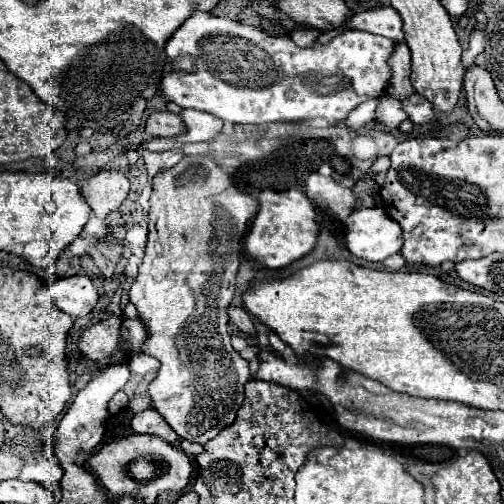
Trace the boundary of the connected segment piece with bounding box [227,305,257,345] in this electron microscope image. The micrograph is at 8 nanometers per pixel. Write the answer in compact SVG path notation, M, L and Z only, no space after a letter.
M231 305L229 311L227 311L227 315L229 315L229 321L231 321L237 329L241 329L243 333L249 333L249 335L253 337L253 339L247 339L249 345L255 345L257 333L255 333L255 327L253 327L253 323L251 323L251 319L249 319L249 313L247 313L243 307Z

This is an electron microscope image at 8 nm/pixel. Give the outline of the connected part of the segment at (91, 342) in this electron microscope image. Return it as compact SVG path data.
M107 317L89 327L79 341L81 355L95 359L99 365L123 363L125 353L119 343L119 323L121 317Z

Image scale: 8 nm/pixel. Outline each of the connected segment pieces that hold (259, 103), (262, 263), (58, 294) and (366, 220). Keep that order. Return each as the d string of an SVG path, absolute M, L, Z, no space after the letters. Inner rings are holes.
M195 11L165 45L169 65L165 65L163 71L161 91L167 103L177 103L181 109L205 111L235 125L265 125L311 117L325 117L329 123L339 123L361 101L379 97L385 91L391 77L387 59L393 53L393 47L395 43L387 37L347 29L335 35L325 47L313 43L311 47L301 49L291 37L269 37L257 27Z
M265 189L259 193L259 211L251 223L251 229L243 243L243 253L253 261L255 269L283 269L293 261L309 255L319 237L317 209L311 199L299 191L273 191Z
M81 275L57 279L55 283L49 285L49 293L55 305L63 313L71 315L73 319L85 317L87 313L91 313L99 301L99 293L95 285L91 283L91 279L81 277Z
M359 207L345 221L347 249L363 261L379 263L401 251L403 233L383 207Z

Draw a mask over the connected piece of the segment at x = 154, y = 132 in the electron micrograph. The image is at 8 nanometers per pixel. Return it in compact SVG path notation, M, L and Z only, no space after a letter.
M159 111L159 113L153 113L149 119L147 119L147 125L145 125L145 133L149 137L179 137L187 131L183 119L179 115L173 115L169 111Z

